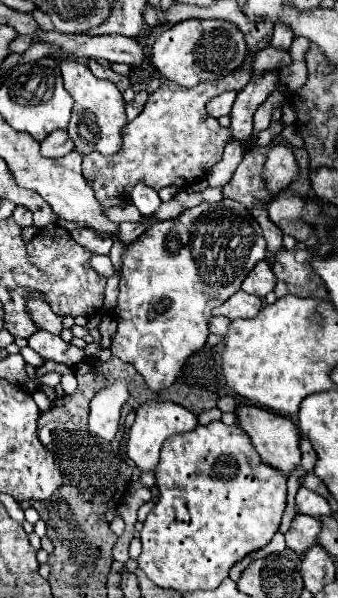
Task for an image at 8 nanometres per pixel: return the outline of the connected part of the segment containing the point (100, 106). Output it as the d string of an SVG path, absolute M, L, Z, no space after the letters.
M61 61L61 75L67 93L75 99L71 123L67 127L69 137L75 143L75 151L89 155L93 151L101 155L113 155L121 149L121 129L127 123L125 101L119 89L105 79L97 79L83 61Z

